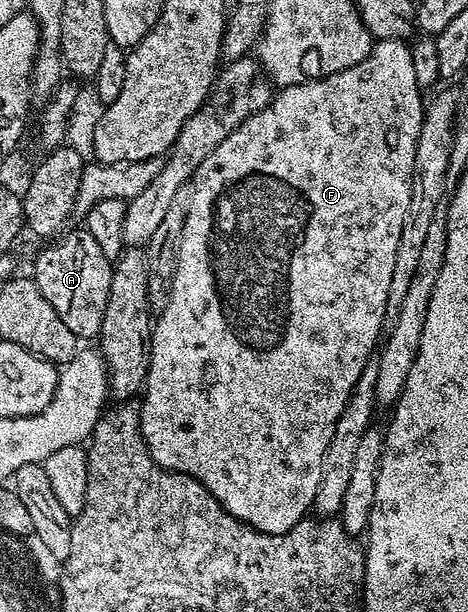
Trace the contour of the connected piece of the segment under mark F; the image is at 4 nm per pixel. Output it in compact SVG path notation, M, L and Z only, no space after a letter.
M378 40L374 43L373 49L369 51L369 56L363 58L363 62L359 62L347 70L339 70L330 76L321 76L316 79L307 78L302 84L284 85L265 109L246 118L235 131L228 134L227 138L223 139L223 142L219 143L219 146L215 147L215 150L212 150L207 158L204 158L202 164L197 168L197 172L194 173L191 179L187 218L183 222L183 234L177 244L177 264L174 266L169 301L166 308L159 312L157 316L159 318L157 320L156 317L151 328L149 372L145 376L145 387L143 395L140 397L141 404L139 403L141 433L153 461L160 468L166 468L169 472L182 472L195 478L233 517L242 520L246 526L267 534L283 534L287 530L291 530L291 526L295 526L310 515L321 477L323 454L327 454L327 446L331 443L331 434L335 434L335 422L339 422L339 414L343 414L343 406L347 406L347 402L351 398L351 390L355 390L355 382L359 382L359 374L363 374L363 366L367 366L367 362L374 359L375 349L382 339L383 329L387 324L385 319L387 293L391 291L391 273L395 271L395 253L399 250L399 234L403 234L403 218L407 218L407 206L411 206L415 150L419 142L421 123L425 120L425 104L423 99L421 100L423 89L415 82L413 49L404 40Z

